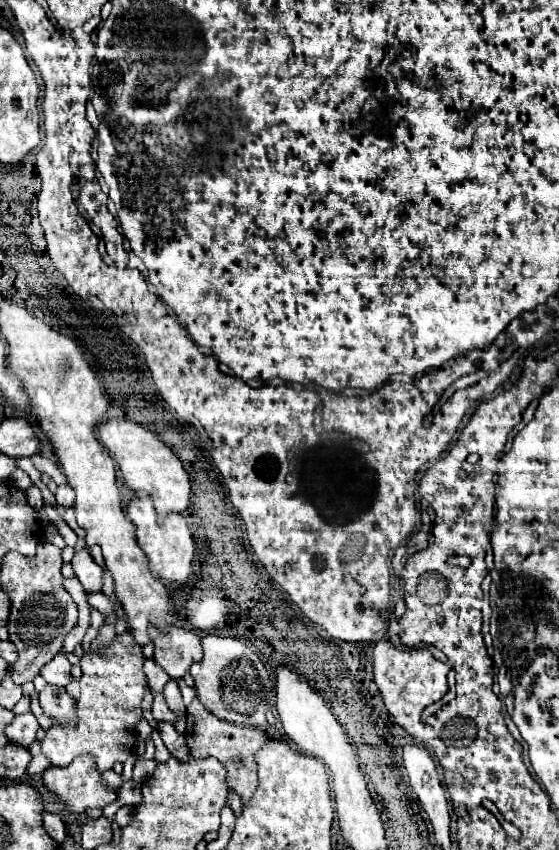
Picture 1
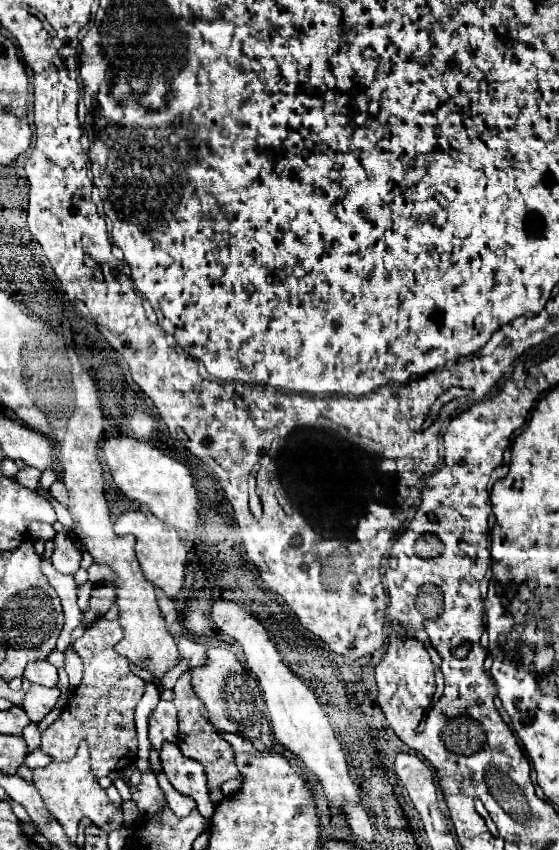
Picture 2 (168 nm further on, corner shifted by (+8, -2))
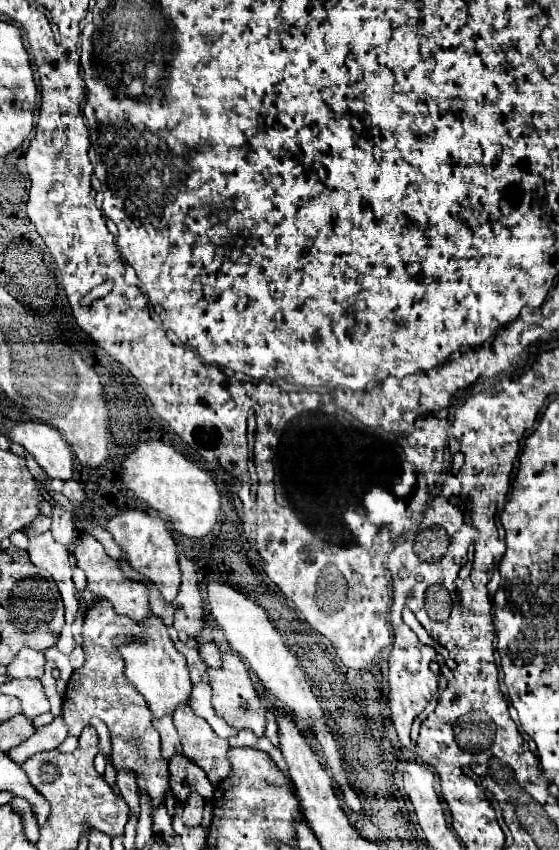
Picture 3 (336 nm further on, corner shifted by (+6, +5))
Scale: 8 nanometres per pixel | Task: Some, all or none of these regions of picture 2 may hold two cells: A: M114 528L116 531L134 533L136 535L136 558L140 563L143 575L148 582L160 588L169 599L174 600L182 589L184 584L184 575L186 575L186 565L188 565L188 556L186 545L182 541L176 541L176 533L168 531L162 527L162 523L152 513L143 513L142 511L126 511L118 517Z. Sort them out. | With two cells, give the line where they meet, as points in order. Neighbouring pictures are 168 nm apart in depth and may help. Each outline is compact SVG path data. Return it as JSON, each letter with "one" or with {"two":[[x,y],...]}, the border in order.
{"A":"one"}

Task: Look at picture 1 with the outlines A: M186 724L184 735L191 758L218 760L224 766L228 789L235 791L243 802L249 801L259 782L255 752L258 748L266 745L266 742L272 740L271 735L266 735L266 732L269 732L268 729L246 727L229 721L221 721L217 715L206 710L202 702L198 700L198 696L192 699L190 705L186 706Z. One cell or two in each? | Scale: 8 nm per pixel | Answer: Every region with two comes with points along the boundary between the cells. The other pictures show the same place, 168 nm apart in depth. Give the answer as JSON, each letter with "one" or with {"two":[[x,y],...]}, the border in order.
{"A":"one"}

